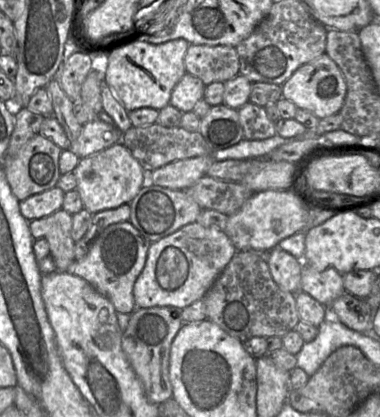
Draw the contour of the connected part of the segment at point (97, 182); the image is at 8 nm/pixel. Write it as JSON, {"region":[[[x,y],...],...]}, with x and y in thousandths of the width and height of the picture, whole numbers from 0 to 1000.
{"region":[[[318,341],[232,376],[211,379],[192,415],[218,496],[239,513],[339,489],[389,434],[389,417]]]}

